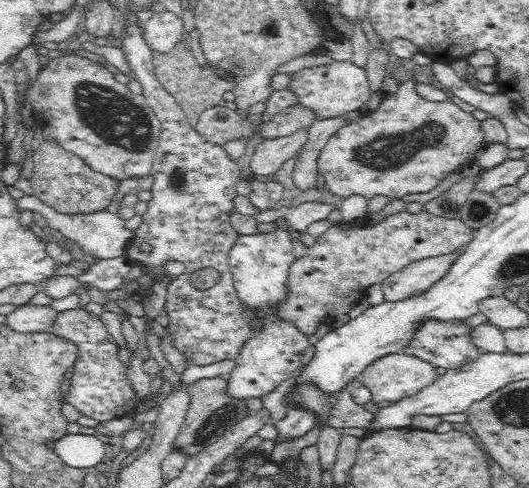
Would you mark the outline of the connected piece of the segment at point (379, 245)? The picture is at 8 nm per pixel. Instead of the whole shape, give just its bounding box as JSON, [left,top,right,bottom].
[272,211,472,335]

